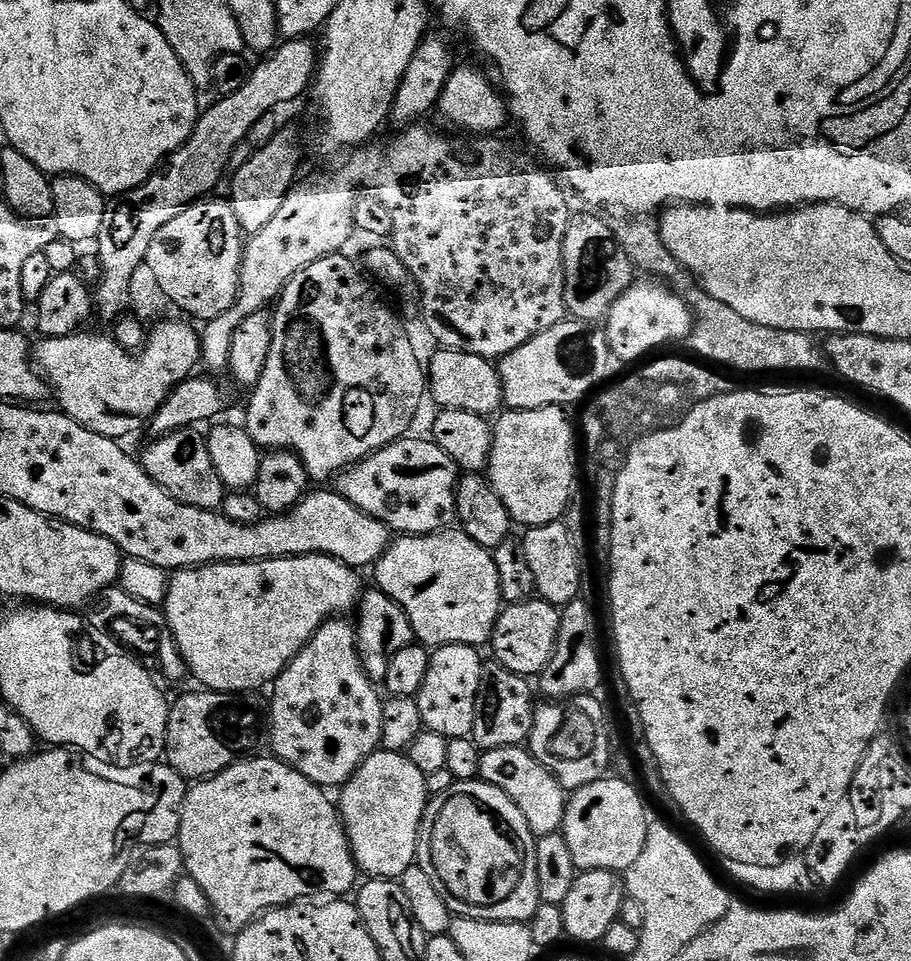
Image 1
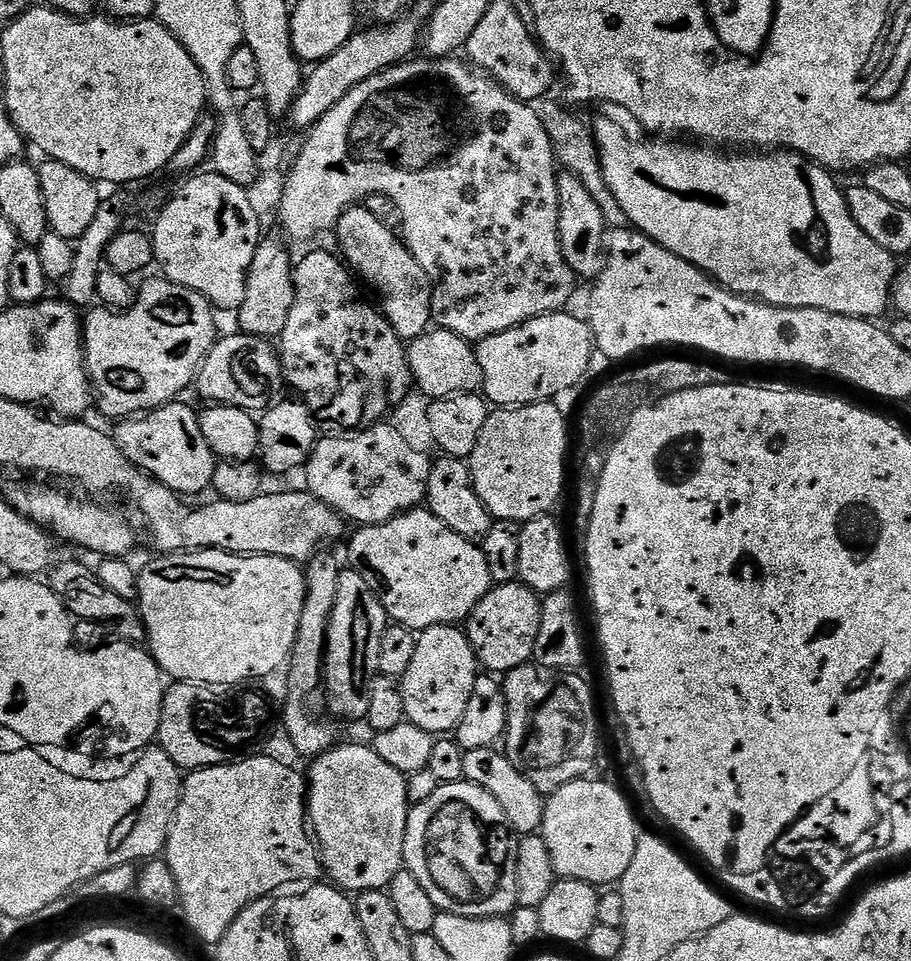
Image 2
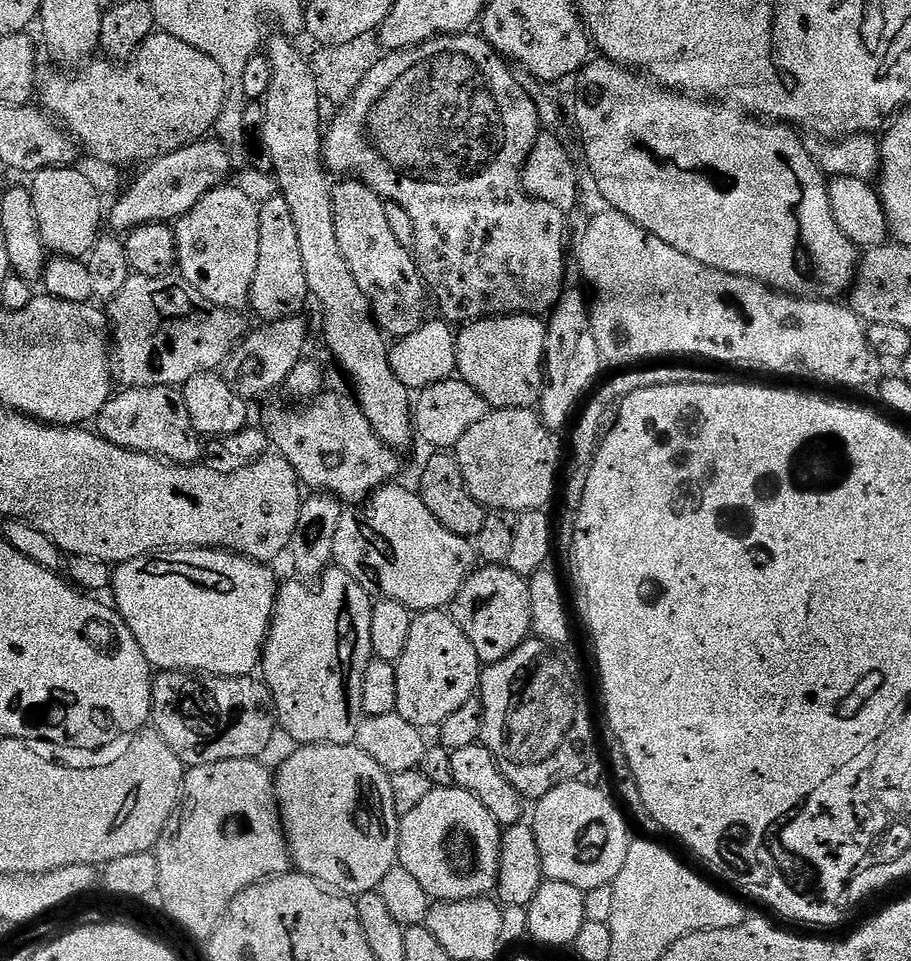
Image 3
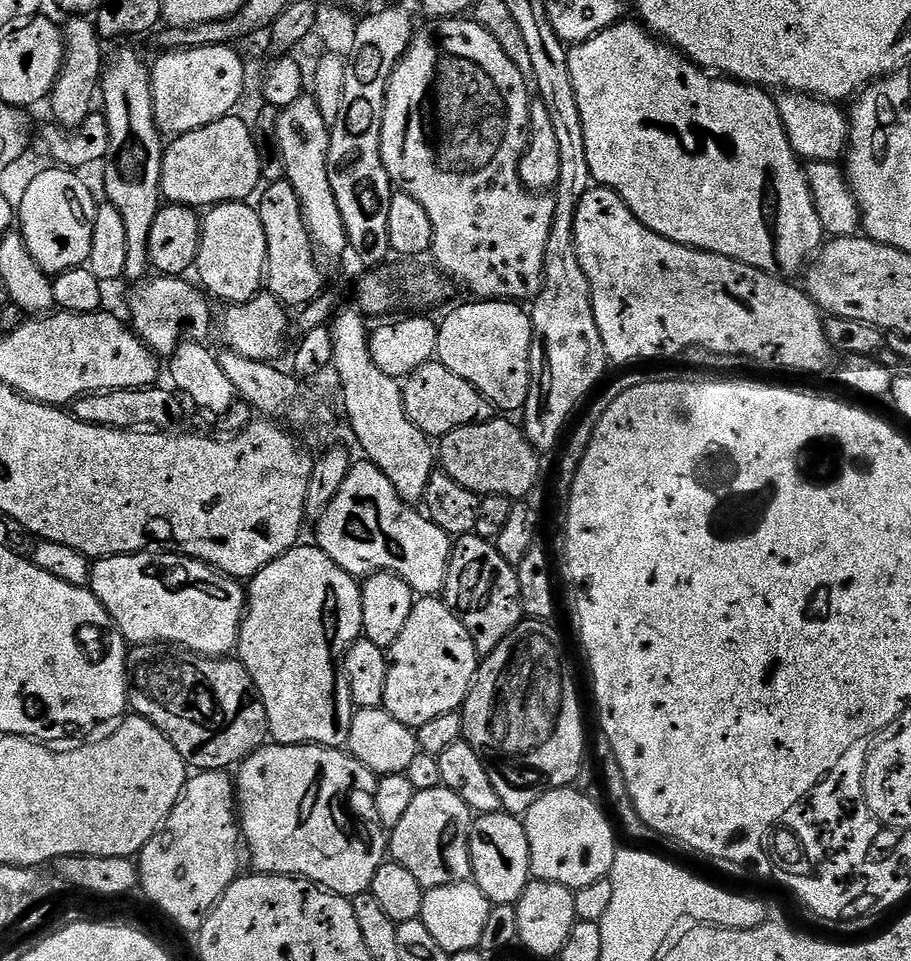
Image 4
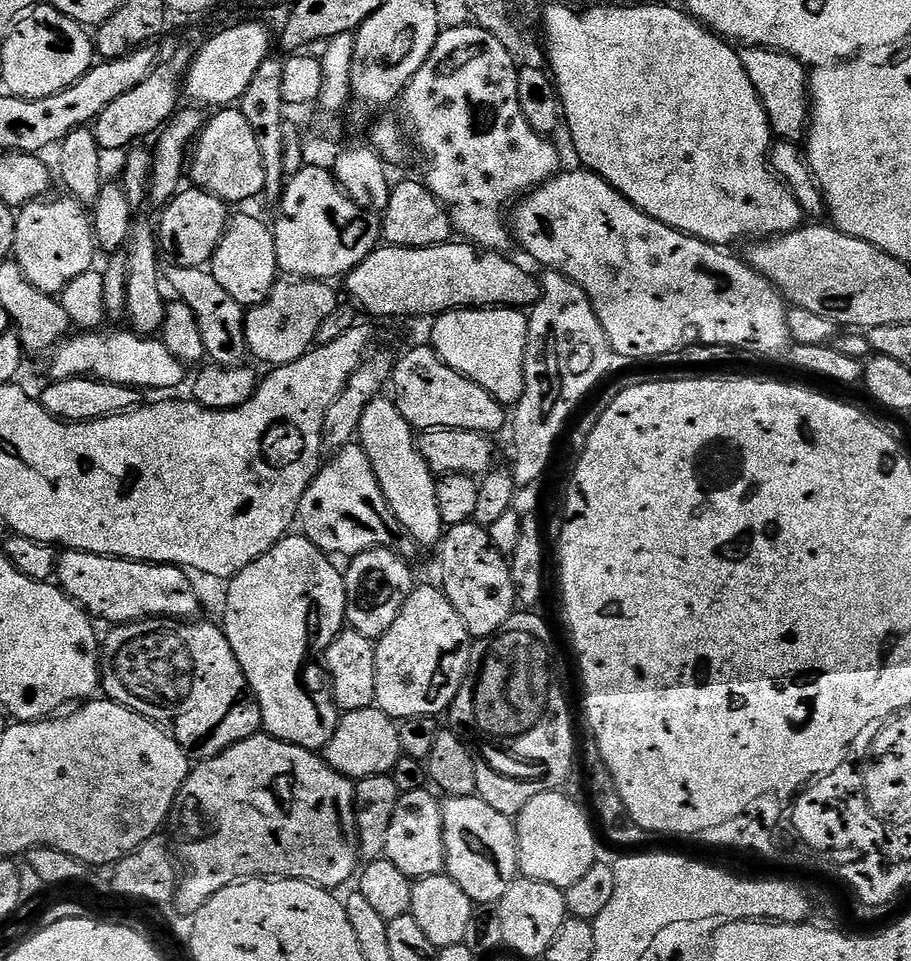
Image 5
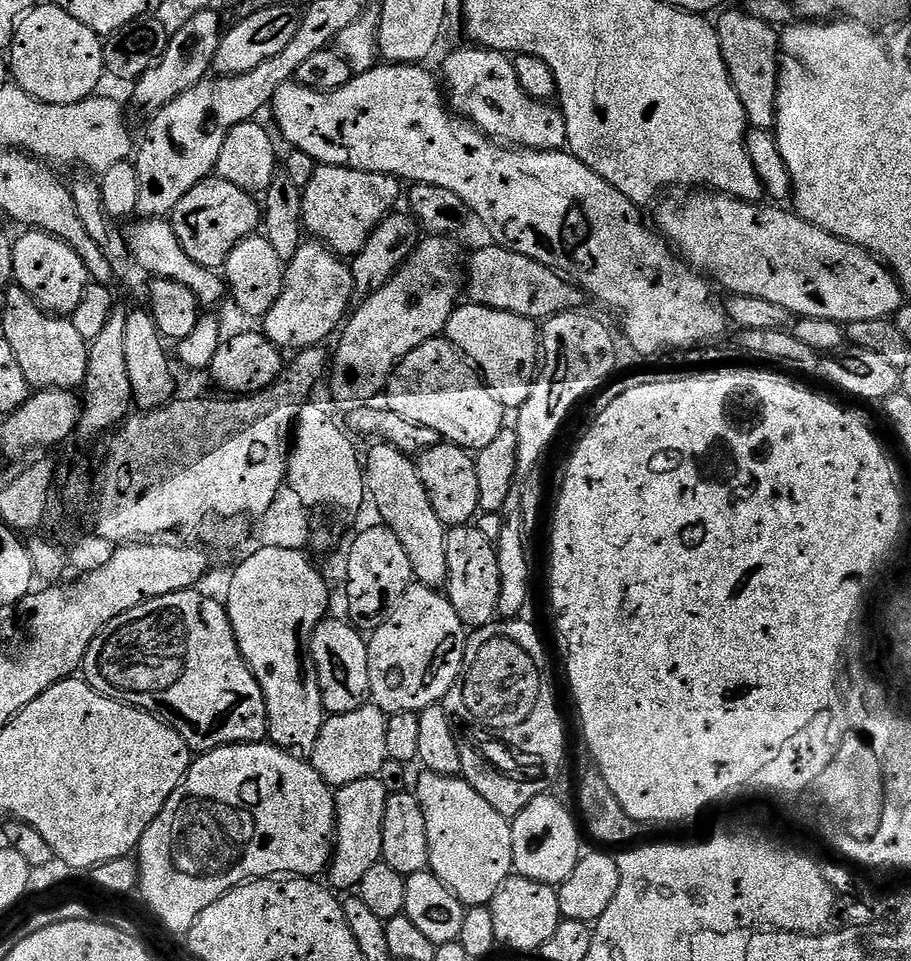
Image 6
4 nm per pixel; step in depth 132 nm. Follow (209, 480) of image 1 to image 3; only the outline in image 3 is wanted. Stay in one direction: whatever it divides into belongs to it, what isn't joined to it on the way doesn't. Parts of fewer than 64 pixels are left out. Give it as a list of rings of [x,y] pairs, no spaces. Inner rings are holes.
[[[150,386],[149,388],[124,388],[113,394],[96,416],[94,428],[114,446],[129,448],[158,456],[174,464],[192,466],[200,456],[202,437],[190,422],[186,398],[179,387]]]

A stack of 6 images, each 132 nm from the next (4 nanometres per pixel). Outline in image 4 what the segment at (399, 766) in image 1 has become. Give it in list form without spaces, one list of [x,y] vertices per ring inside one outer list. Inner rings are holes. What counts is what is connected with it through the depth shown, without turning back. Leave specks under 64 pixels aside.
[[[269,742],[250,754],[239,765],[234,776],[236,785],[236,802],[238,805],[238,819],[243,843],[246,845],[246,852],[252,855],[252,864],[257,873],[265,876],[294,876],[302,880],[310,880],[313,884],[334,892],[338,896],[349,898],[369,891],[374,882],[374,874],[386,863],[386,853],[390,848],[390,840],[386,835],[386,829],[380,823],[378,810],[376,809],[376,782],[377,775],[371,772],[362,762],[358,762],[347,751],[338,748],[323,748],[320,744],[278,744]]]

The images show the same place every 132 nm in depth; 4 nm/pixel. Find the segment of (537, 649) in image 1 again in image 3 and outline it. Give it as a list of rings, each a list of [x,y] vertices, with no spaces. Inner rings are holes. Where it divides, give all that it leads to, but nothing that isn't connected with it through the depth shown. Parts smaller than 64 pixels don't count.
[[[499,564],[477,567],[452,599],[450,615],[462,634],[470,638],[470,646],[474,646],[481,665],[502,662],[502,658],[506,658],[506,654],[514,654],[514,650],[518,650],[532,632],[527,579]]]

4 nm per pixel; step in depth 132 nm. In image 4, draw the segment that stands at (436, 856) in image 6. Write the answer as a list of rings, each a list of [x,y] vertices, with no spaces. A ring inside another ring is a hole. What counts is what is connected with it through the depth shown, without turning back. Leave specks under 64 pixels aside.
[[[503,810],[477,815],[468,833],[472,879],[493,904],[515,904],[532,876],[530,842],[523,823]]]

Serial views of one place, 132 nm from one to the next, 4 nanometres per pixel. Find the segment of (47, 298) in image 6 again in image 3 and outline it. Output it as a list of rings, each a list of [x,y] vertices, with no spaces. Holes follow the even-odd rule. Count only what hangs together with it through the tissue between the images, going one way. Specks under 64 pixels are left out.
[[[76,166],[43,168],[31,177],[30,191],[38,230],[49,253],[57,256],[87,257],[101,235],[102,211],[99,193]]]

